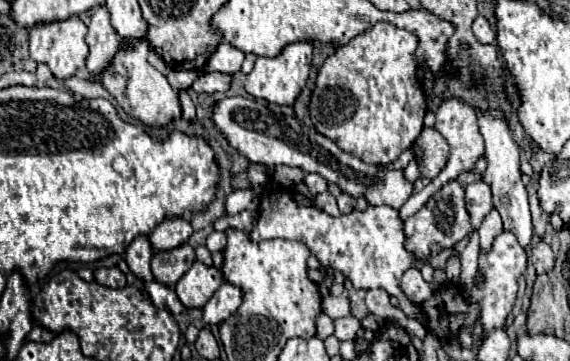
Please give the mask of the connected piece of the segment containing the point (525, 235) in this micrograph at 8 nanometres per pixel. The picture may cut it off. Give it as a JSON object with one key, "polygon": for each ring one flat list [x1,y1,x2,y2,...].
{"polygon":[[476,109,476,117,478,117,480,135,482,135,484,145,486,145,484,157,488,161,488,167,484,171,484,181,492,189,494,207,502,215,504,229,514,233,518,237,518,243,522,247,526,247,532,239,532,219,530,219,530,209,528,209,526,187,522,183,520,151,518,151,512,135,510,135,510,129,508,129,508,123,506,123,506,117,504,117,502,109]]}

